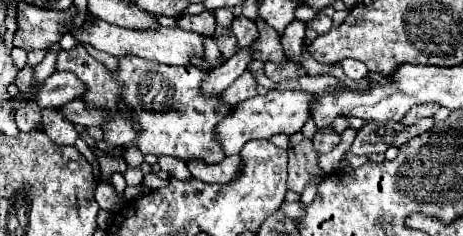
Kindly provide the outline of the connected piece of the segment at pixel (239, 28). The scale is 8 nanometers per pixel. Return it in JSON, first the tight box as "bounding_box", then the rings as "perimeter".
{"bounding_box":[231,16,259,48],"perimeter":[[[239,16],[239,18],[233,20],[231,32],[237,36],[239,48],[249,48],[257,40],[257,36],[259,36],[255,22],[249,20],[249,18],[245,18],[245,16]]]}

